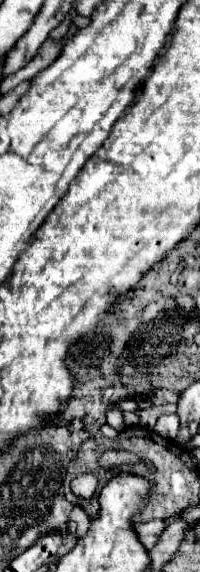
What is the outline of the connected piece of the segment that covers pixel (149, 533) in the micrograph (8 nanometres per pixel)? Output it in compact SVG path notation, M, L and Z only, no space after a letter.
M151 520L151 522L145 522L145 524L135 524L135 532L139 534L139 540L143 542L143 546L147 550L155 548L159 536L163 534L165 530L165 522L163 520Z

